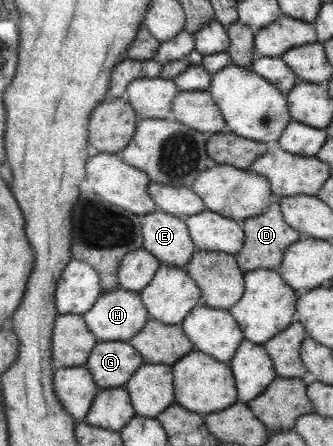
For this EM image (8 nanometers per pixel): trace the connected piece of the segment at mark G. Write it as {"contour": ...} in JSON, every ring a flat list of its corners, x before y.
{"contour":[[97,341,84,365,102,390,123,387,141,364,141,356,127,342]]}

